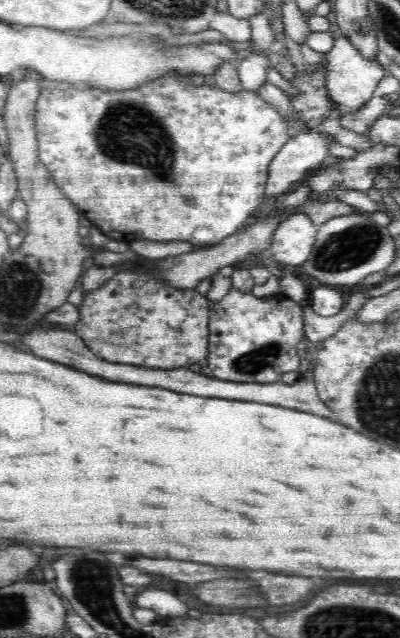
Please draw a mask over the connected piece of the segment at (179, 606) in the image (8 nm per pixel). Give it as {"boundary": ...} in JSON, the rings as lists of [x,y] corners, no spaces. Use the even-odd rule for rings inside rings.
{"boundary":[[[140,589],[140,593],[132,600],[134,606],[152,609],[159,616],[184,616],[189,610],[177,595],[161,589]]]}

